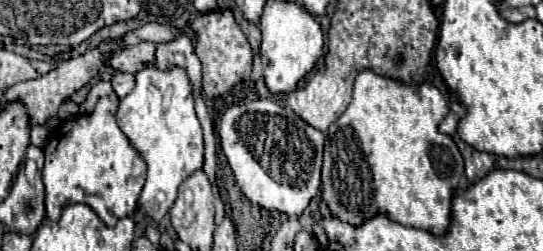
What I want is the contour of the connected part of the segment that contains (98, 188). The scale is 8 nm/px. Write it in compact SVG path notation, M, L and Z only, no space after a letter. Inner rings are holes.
M115 94L101 98L93 114L63 122L57 128L61 134L51 138L43 148L45 166L41 170L41 180L47 192L45 208L51 222L57 222L63 208L75 202L91 206L107 226L113 226L115 220L132 216L136 211L139 194L145 183L146 164L141 164L139 153L116 122L118 104L119 98ZM127 200L131 200L131 206L127 206Z

